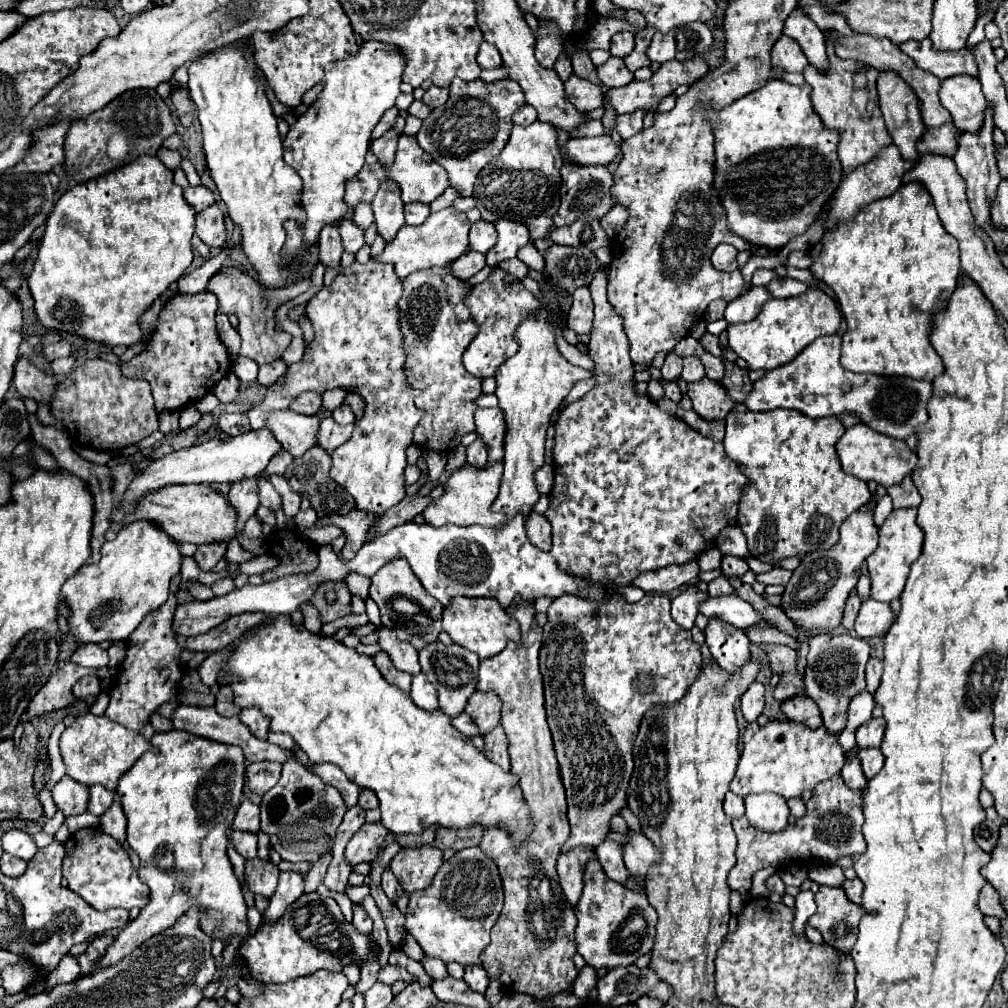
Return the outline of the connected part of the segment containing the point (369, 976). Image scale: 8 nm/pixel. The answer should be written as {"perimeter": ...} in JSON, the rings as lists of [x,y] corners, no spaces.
{"perimeter":[[[372,956],[364,966],[362,966],[362,978],[360,978],[360,982],[354,986],[354,990],[356,990],[356,994],[362,994],[362,992],[366,992],[378,978],[378,970],[380,970],[380,966],[378,966],[378,958],[376,956]]]}

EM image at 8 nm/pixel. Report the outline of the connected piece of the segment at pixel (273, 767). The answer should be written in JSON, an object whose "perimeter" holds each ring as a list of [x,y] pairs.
{"perimeter":[[[256,762],[256,764],[250,764],[246,768],[248,786],[258,796],[264,796],[280,780],[280,770],[282,770],[280,762]]]}

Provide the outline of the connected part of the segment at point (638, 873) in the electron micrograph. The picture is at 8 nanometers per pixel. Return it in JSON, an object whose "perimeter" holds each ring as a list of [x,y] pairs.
{"perimeter":[[[630,832],[630,842],[624,844],[624,864],[632,876],[628,884],[624,884],[630,890],[644,892],[644,878],[648,874],[648,868],[654,862],[660,862],[660,852],[654,848],[654,844],[636,832]]]}

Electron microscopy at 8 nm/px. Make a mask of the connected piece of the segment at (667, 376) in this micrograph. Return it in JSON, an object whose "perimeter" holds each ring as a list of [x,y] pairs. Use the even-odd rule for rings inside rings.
{"perimeter":[[[670,352],[668,358],[666,358],[666,362],[664,362],[664,366],[660,370],[662,370],[662,378],[664,380],[676,380],[680,376],[680,372],[682,372],[682,360],[680,360],[680,356],[676,356],[674,352]]]}

